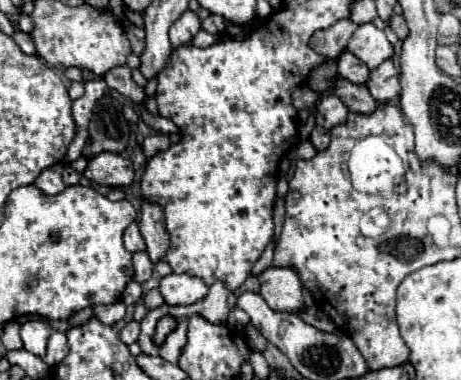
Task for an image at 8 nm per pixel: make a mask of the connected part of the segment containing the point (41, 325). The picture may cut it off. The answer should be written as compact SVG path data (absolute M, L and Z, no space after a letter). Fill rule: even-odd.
M28 320L20 328L20 336L22 336L22 342L24 342L24 350L32 352L34 356L44 358L46 344L48 344L48 338L50 338L52 332L54 330L50 328L50 324L46 320Z

